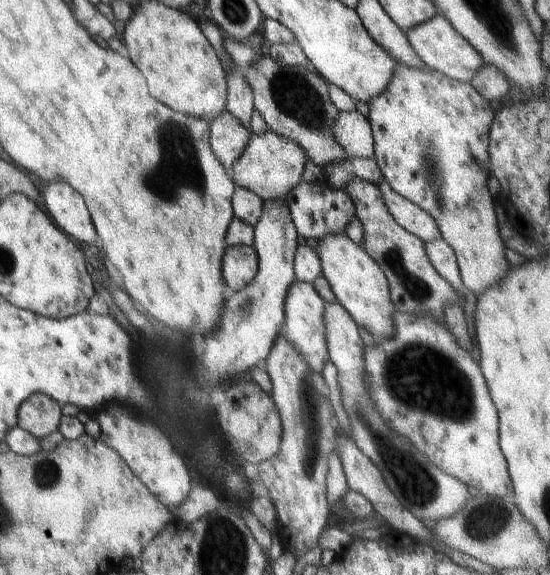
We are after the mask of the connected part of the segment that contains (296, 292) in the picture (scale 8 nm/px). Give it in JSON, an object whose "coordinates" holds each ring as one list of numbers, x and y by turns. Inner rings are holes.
{"coordinates":[[295,277,286,292,284,304,284,323,280,334,296,348,307,364,321,375,323,364,329,360,327,343,325,340,325,327,323,322,324,300,315,292,311,283,297,280]]}

